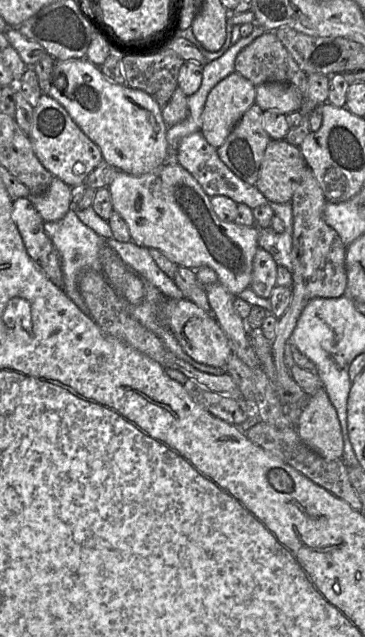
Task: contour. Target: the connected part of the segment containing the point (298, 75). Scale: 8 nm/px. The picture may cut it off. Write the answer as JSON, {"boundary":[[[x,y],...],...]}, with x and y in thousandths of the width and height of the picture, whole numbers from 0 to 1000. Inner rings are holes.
{"boundary":[[[729,49],[652,83],[644,111],[699,135],[729,129],[803,132],[838,157],[844,118],[816,104],[751,49]]]}

